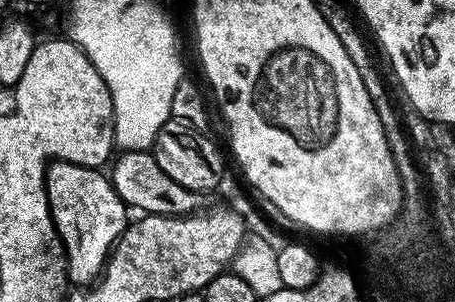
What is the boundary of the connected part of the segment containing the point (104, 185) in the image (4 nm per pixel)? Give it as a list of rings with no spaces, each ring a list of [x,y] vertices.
[[[60,161],[50,162],[45,168],[49,212],[67,260],[67,279],[73,285],[92,285],[101,278],[109,256],[127,226],[127,204],[117,195],[110,176],[97,171],[100,170],[93,165]]]

